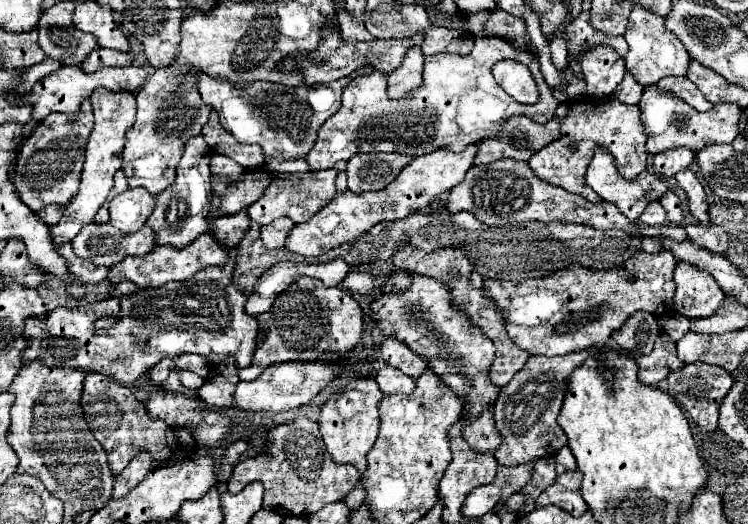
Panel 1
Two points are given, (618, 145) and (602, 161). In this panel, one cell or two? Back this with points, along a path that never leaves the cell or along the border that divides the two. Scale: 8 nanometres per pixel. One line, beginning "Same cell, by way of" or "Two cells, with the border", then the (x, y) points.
Two cells, with the border (588, 185), (585, 173), (591, 163), (596, 146), (603, 146), (610, 154), (614, 155), (617, 169), (626, 177)

